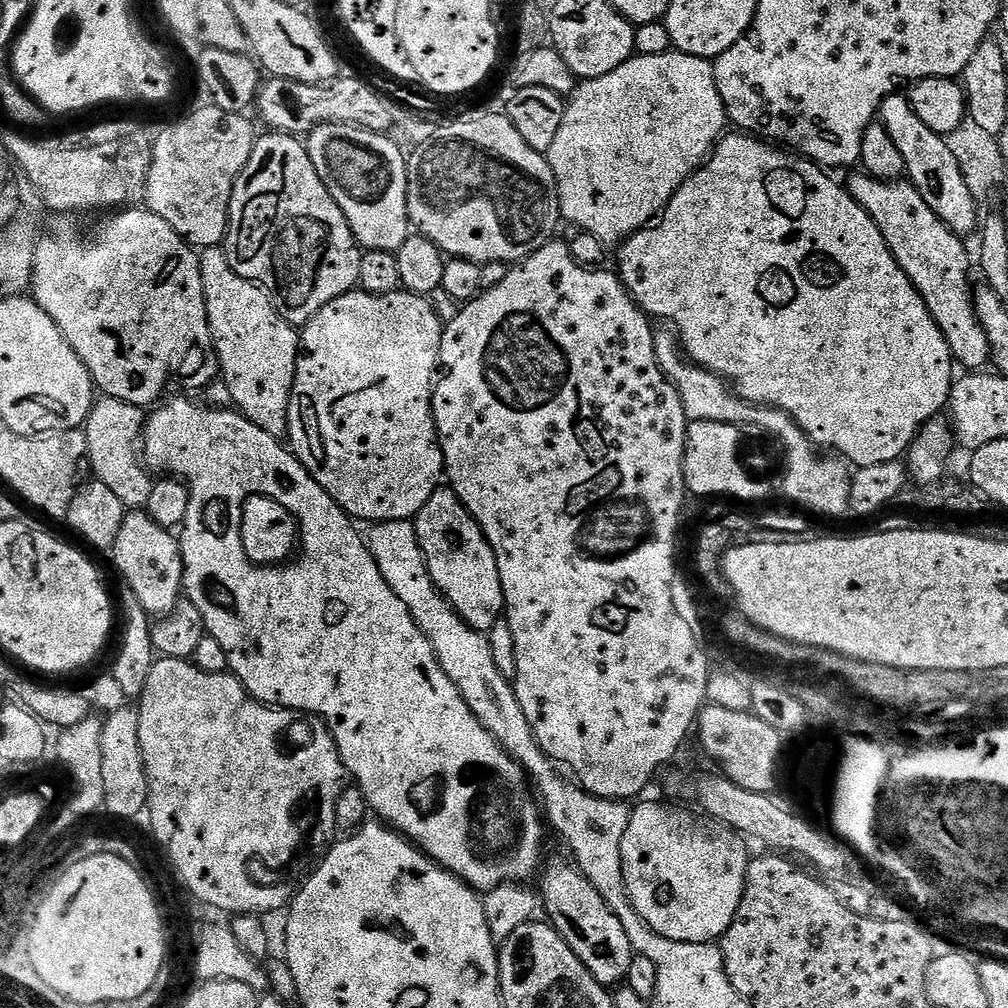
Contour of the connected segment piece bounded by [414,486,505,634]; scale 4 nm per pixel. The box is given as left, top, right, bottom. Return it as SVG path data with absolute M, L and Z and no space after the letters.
M441 486L436 493L422 506L420 513L415 516L416 537L420 543L422 554L426 558L426 566L430 570L430 578L436 584L436 589L442 593L456 613L474 630L488 634L496 623L502 620L505 611L502 578L498 574L496 551L484 537L480 523L473 518L470 510L458 498L451 487Z

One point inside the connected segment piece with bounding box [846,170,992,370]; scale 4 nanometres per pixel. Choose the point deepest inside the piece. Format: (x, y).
(933, 257)

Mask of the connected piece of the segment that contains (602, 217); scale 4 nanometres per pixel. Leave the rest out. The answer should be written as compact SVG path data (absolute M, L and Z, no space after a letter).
M675 50L649 56L633 54L618 70L583 81L571 93L554 146L546 153L554 170L560 215L567 223L569 220L579 231L594 234L605 246L619 246L663 213L676 191L708 159L730 124L712 65L711 60Z

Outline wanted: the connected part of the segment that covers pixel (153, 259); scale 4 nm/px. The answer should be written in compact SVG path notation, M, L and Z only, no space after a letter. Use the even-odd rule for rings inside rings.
M132 206L127 210L117 211L115 214L100 214L95 218L89 218L84 214L60 214L55 219L56 221L49 228L47 225L39 233L36 242L30 296L39 308L46 310L46 314L50 314L50 318L58 326L58 330L62 330L66 342L70 342L74 354L78 354L78 358L82 358L86 370L90 370L92 383L103 395L118 398L122 402L130 402L134 406L148 410L165 395L163 392L164 387L168 384L168 376L192 376L194 383L204 384L212 375L217 375L218 361L214 355L212 331L208 325L208 315L206 314L206 294L202 282L200 257L194 251L193 245L189 244L187 240L183 240L173 230L170 222L158 218L158 214L149 212L140 206Z

